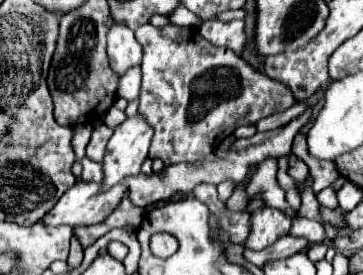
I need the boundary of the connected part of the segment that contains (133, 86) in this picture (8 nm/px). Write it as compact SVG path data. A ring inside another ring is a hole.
M133 67L133 71L127 71L125 75L121 75L117 95L125 97L127 101L133 101L139 97L139 87L141 87L141 69Z

